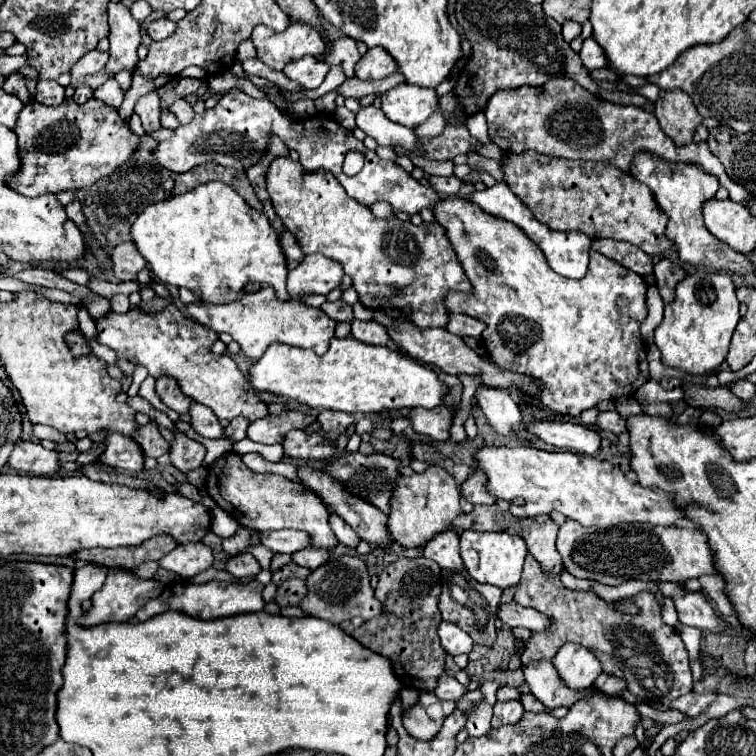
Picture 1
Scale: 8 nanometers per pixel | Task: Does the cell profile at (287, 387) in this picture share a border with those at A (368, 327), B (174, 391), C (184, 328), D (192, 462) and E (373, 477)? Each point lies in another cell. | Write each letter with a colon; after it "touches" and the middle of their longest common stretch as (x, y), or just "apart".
A: touches (371, 344)
B: apart
C: touches (251, 387)
D: apart
E: apart

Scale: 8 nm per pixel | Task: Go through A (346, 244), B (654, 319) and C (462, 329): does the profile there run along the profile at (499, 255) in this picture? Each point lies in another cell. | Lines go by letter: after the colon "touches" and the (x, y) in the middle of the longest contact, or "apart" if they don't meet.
A: touches (461, 266)
B: touches (644, 318)
C: touches (473, 318)

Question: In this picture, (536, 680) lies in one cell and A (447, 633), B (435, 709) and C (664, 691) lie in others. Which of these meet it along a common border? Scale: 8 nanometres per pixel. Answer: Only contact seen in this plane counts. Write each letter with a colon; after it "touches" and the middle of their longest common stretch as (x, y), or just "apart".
A: apart
B: apart
C: touches (536, 660)

